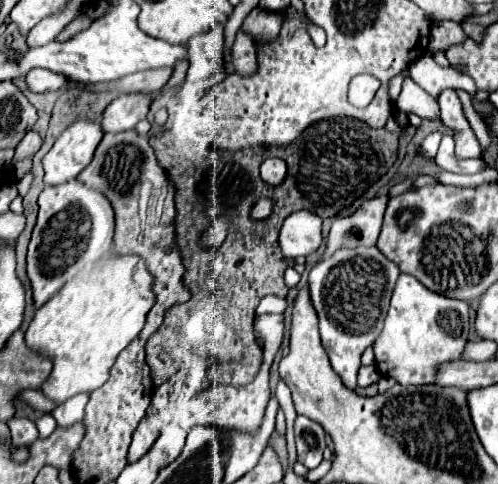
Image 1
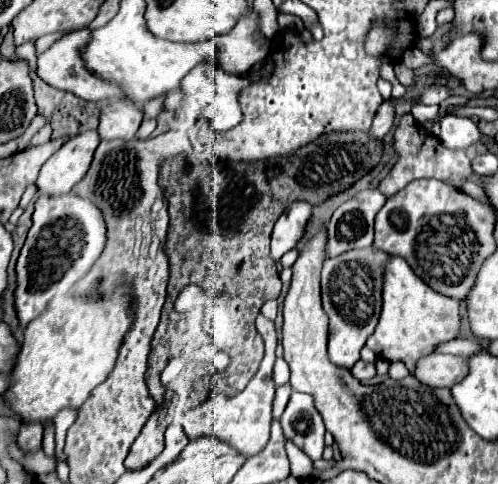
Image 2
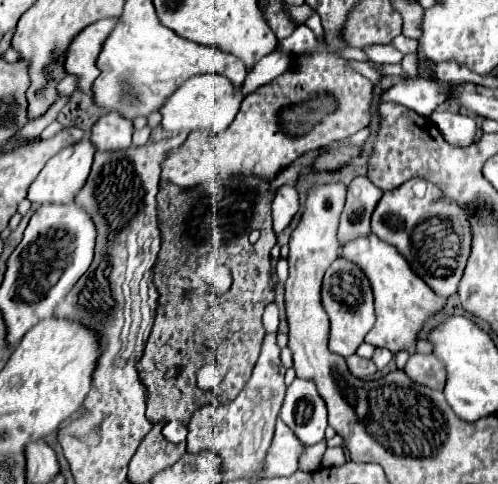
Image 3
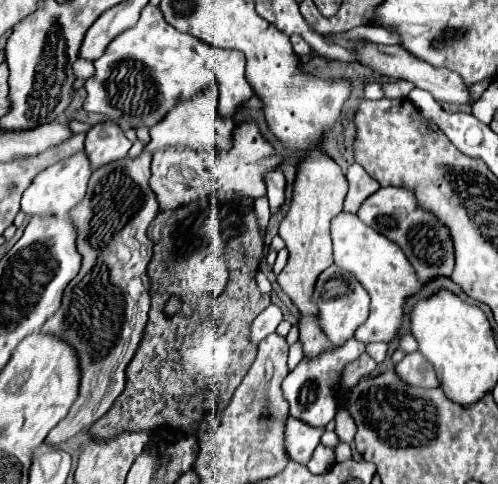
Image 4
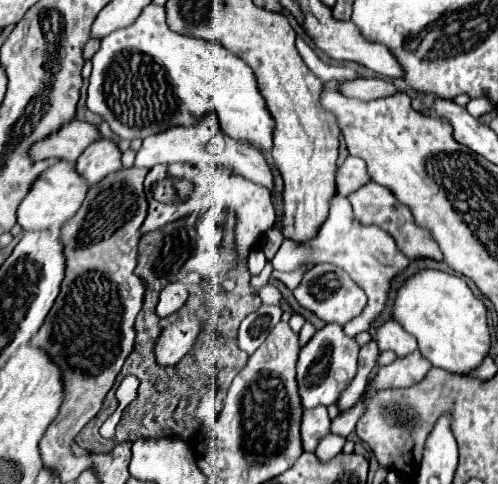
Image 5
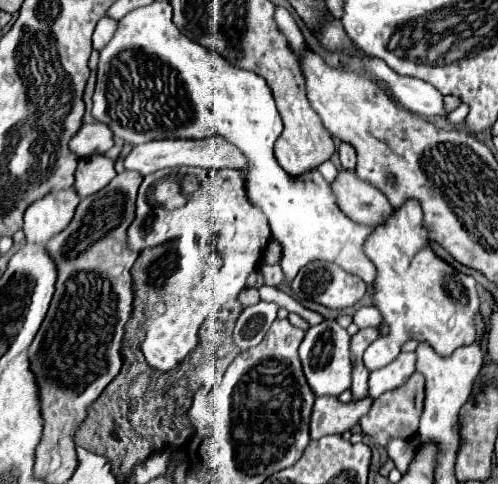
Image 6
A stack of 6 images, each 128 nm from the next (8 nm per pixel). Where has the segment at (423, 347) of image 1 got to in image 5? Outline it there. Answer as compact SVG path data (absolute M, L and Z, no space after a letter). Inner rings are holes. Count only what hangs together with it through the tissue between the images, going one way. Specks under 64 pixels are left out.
M338 194L332 198L330 216L324 222L324 226L320 228L320 232L318 232L316 238L312 238L306 244L296 244L292 240L284 240L282 246L280 246L280 250L272 258L274 270L284 270L284 272L296 270L296 268L300 268L304 264L320 264L320 262L334 264L334 266L338 266L342 270L346 268L346 272L350 274L350 278L368 296L368 304L366 304L364 312L344 326L346 334L350 338L354 338L360 332L369 331L373 327L382 312L384 312L384 308L386 308L388 292L392 288L392 280L398 274L402 274L408 268L408 264L410 264L410 260L398 250L396 242L392 240L392 236L388 236L388 232L384 232L382 228L376 228L376 226L362 226L356 220L356 216L354 216L348 198L338 196Z

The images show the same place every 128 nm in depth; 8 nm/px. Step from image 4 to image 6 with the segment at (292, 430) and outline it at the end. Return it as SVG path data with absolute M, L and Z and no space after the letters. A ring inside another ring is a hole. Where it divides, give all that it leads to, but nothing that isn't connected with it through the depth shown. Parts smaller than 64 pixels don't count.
M332 396L316 398L310 418L310 438L320 440L322 436L344 434L346 430L352 430L352 426L358 424L358 420L368 412L370 404L370 398L348 404L342 404Z

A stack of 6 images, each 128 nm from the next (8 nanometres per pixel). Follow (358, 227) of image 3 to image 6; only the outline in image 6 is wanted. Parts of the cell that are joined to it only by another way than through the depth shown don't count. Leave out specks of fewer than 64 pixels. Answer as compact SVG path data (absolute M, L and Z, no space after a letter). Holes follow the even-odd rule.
M340 144L340 164L344 170L356 168L356 150L350 144Z

